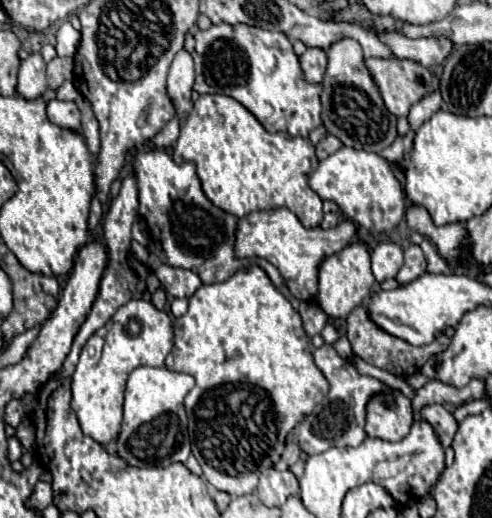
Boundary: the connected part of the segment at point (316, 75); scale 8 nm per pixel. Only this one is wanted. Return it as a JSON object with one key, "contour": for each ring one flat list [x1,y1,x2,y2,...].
{"contour":[[308,48,300,56,300,66,302,66,306,82,320,84,324,72,326,72,326,52,320,48]]}

